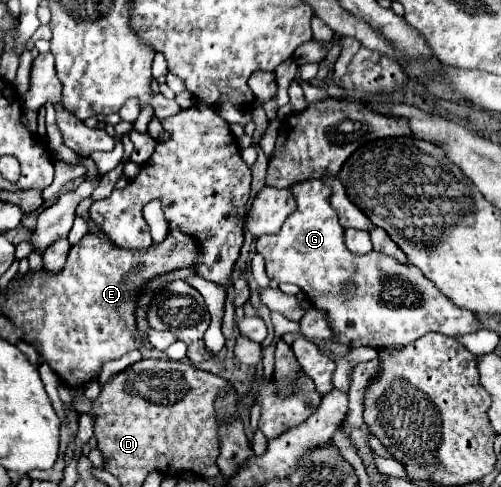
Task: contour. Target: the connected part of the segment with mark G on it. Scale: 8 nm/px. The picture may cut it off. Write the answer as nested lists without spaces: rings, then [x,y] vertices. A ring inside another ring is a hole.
[[[322,180],[296,182],[290,186],[290,192],[294,194],[298,208],[286,218],[278,234],[256,238],[256,250],[266,260],[266,274],[270,280],[300,286],[314,308],[326,314],[338,344],[344,344],[350,350],[362,346],[382,350],[414,342],[426,332],[466,336],[482,328],[476,314],[458,308],[434,282],[420,274],[416,266],[400,264],[396,258],[380,252],[362,256],[352,254],[344,244],[344,228],[338,222],[338,214],[328,202],[332,190],[328,190]],[[346,280],[358,284],[358,294],[352,300],[340,296],[340,286]]]

